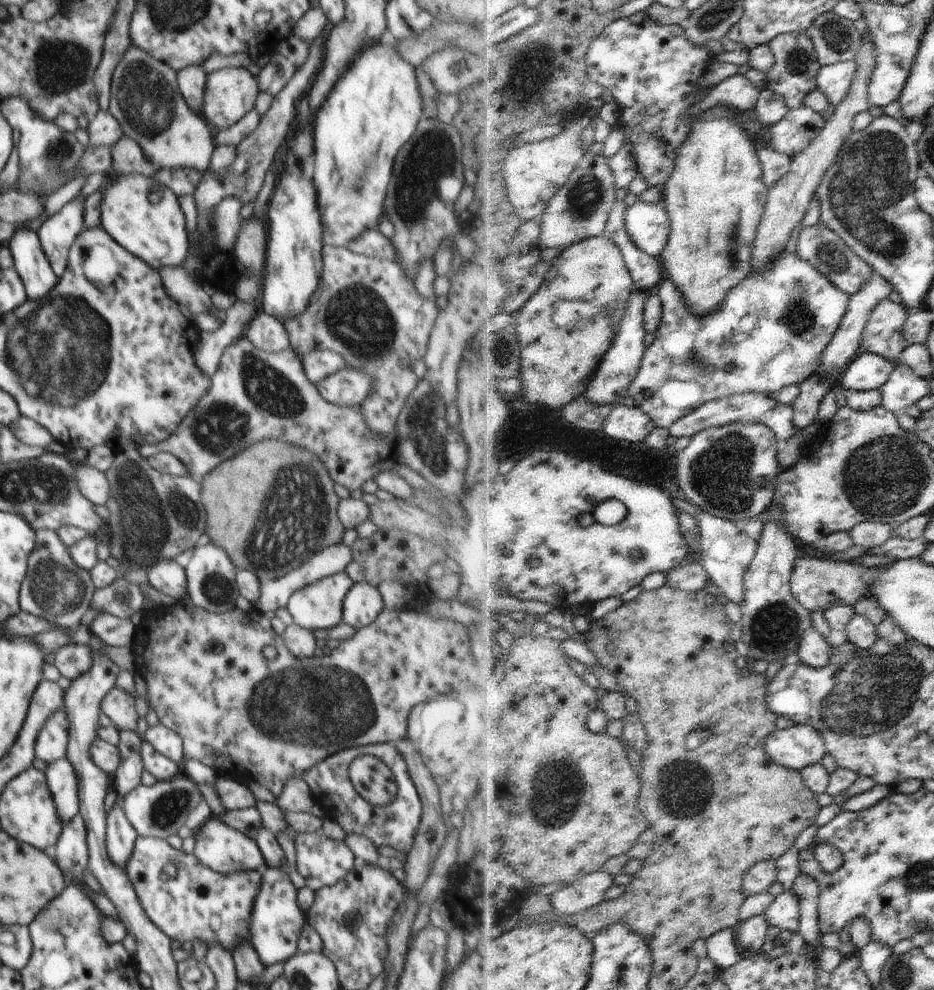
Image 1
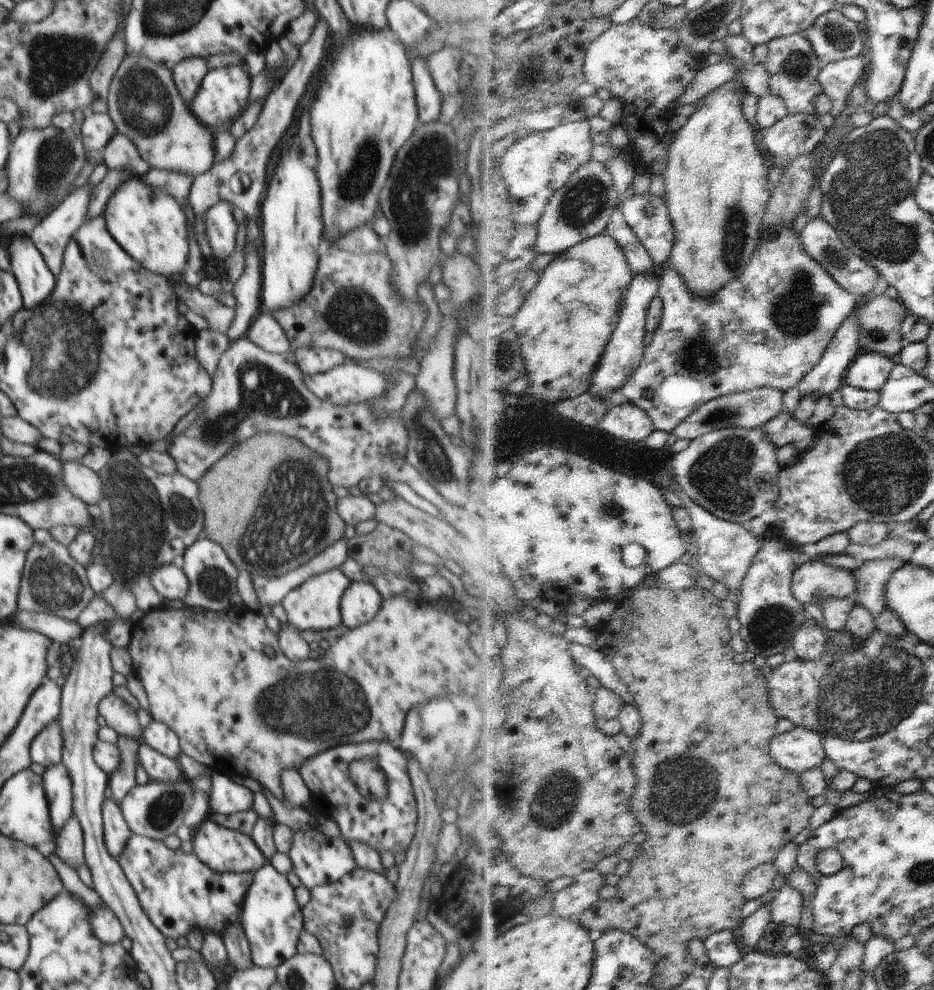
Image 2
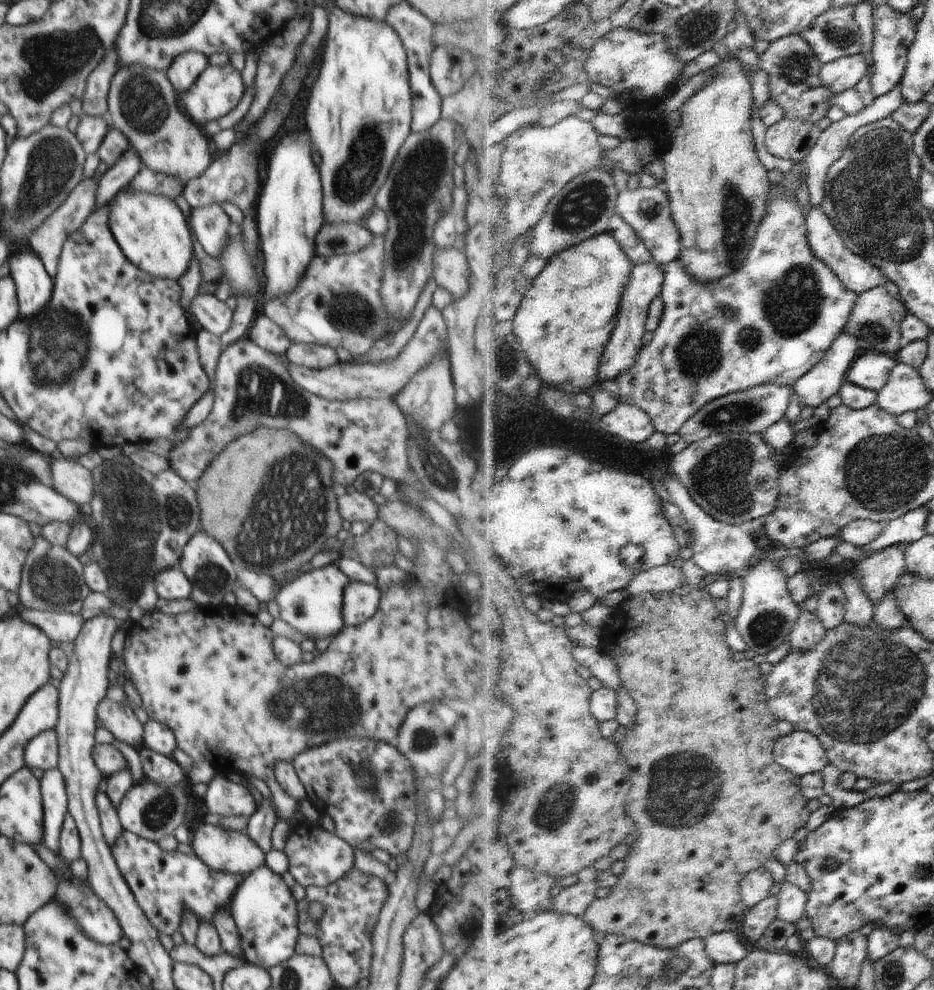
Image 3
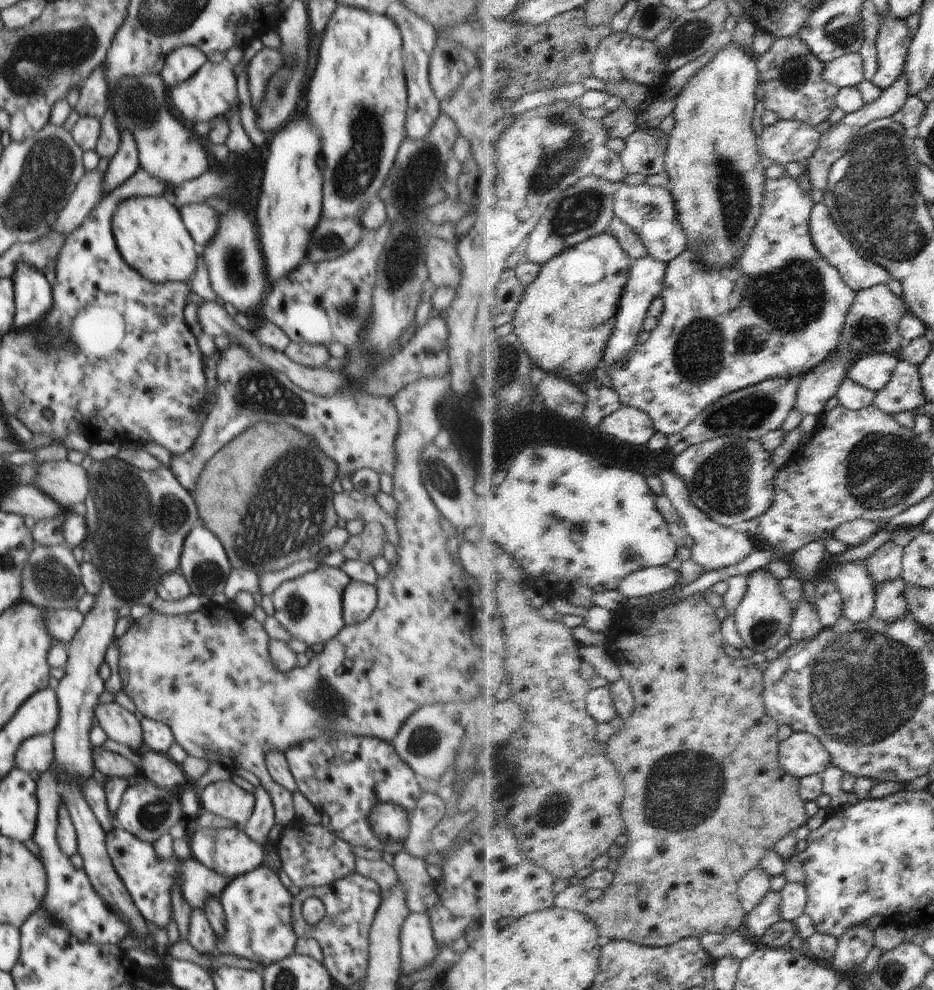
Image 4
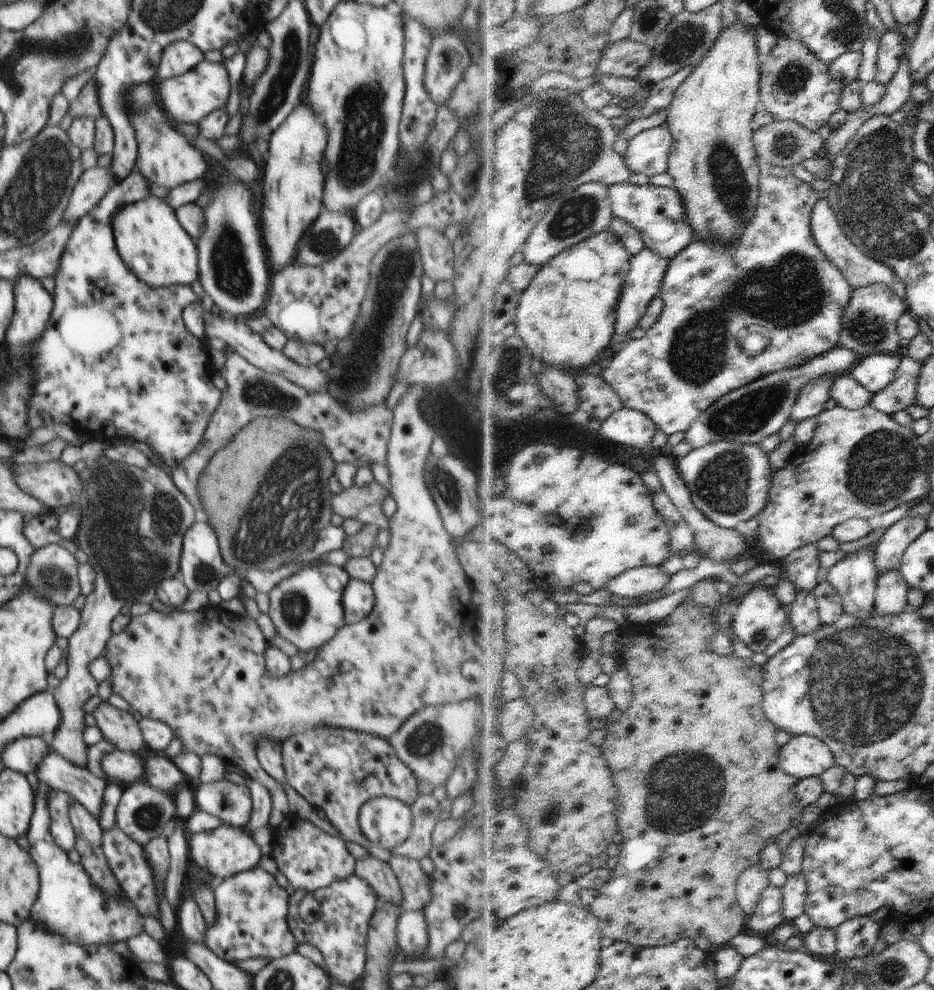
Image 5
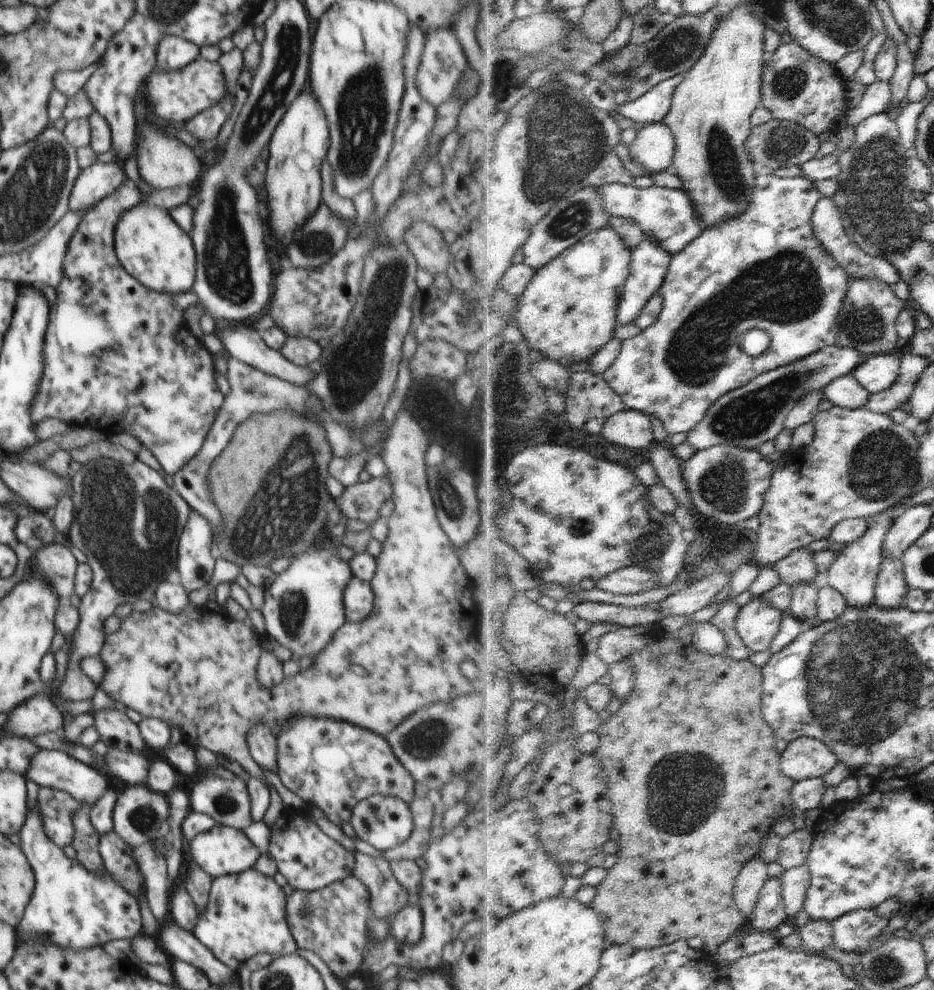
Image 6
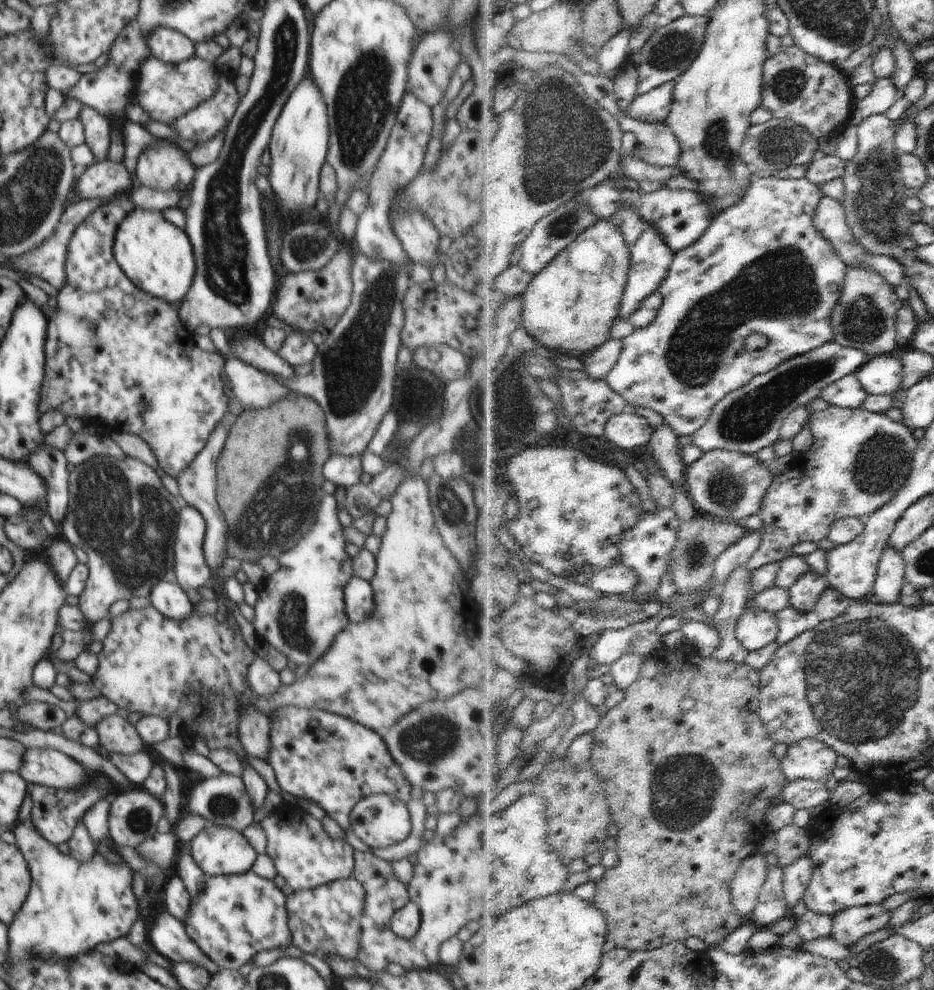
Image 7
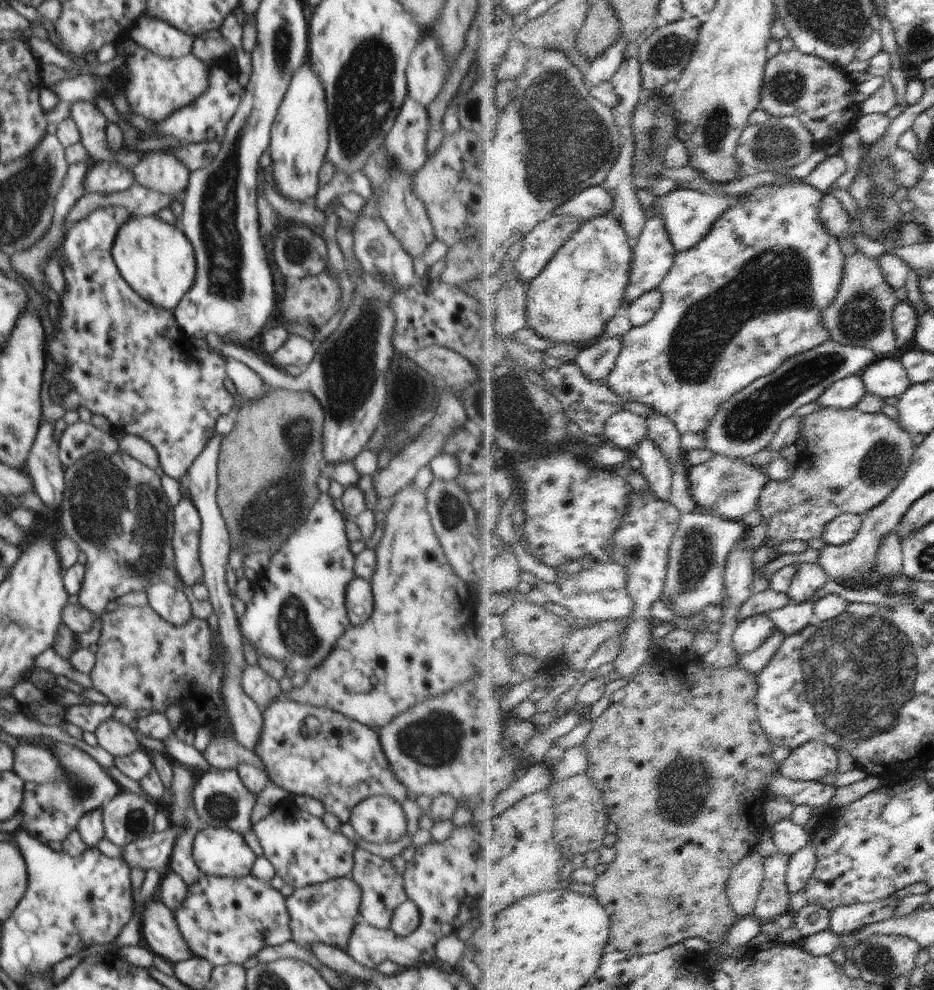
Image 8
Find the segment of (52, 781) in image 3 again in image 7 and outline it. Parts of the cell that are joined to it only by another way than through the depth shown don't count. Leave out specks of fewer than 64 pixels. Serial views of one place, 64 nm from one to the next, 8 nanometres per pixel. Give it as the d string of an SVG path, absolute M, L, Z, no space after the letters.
M33 817L13 830L20 852L26 859L31 877L31 887L22 905L9 926L9 958L6 964L13 965L30 957L43 959L67 959L81 952L94 949L100 942L110 942L127 937L132 924L138 920L139 909L132 891L134 872L126 862L109 863L100 853L96 853L88 862L80 862L72 855L63 854L57 845L50 844L35 829Z

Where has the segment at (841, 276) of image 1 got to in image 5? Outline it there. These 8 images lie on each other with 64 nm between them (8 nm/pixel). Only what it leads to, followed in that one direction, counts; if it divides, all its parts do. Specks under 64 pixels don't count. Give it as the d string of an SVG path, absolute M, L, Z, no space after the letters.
M828 198L820 200L814 209L813 231L821 249L838 268L842 269L854 289L869 287L876 283L886 283L892 287L895 282L898 282L896 271L892 267L866 256L866 253L863 253L862 249L846 236Z

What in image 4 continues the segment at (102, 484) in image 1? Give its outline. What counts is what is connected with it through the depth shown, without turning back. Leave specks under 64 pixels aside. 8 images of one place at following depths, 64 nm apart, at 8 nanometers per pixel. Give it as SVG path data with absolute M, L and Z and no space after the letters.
M63 459L48 461L37 469L37 487L57 500L62 508L68 511L72 506L86 502L90 484L87 470L81 464Z

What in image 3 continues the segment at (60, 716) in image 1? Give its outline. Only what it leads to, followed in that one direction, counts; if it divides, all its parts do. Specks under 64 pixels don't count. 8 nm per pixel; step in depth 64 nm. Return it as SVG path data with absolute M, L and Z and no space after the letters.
M54 729L46 730L32 738L24 748L25 767L32 770L50 770L58 765L58 742Z

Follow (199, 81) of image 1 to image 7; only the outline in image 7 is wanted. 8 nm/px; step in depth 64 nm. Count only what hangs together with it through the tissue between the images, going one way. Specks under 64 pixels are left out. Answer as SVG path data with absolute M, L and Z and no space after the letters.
M155 28L143 39L150 47L152 56L168 64L177 65L195 56L195 44L171 28Z

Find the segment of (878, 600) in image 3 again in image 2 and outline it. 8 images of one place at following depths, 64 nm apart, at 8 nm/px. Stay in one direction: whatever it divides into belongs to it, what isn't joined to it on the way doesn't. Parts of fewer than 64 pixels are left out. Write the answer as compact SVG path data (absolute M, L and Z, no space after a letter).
M900 556L866 561L855 570L856 578L858 578L857 604L872 610L876 619L880 618L887 608L886 596L888 596L888 584L892 576L908 563Z

